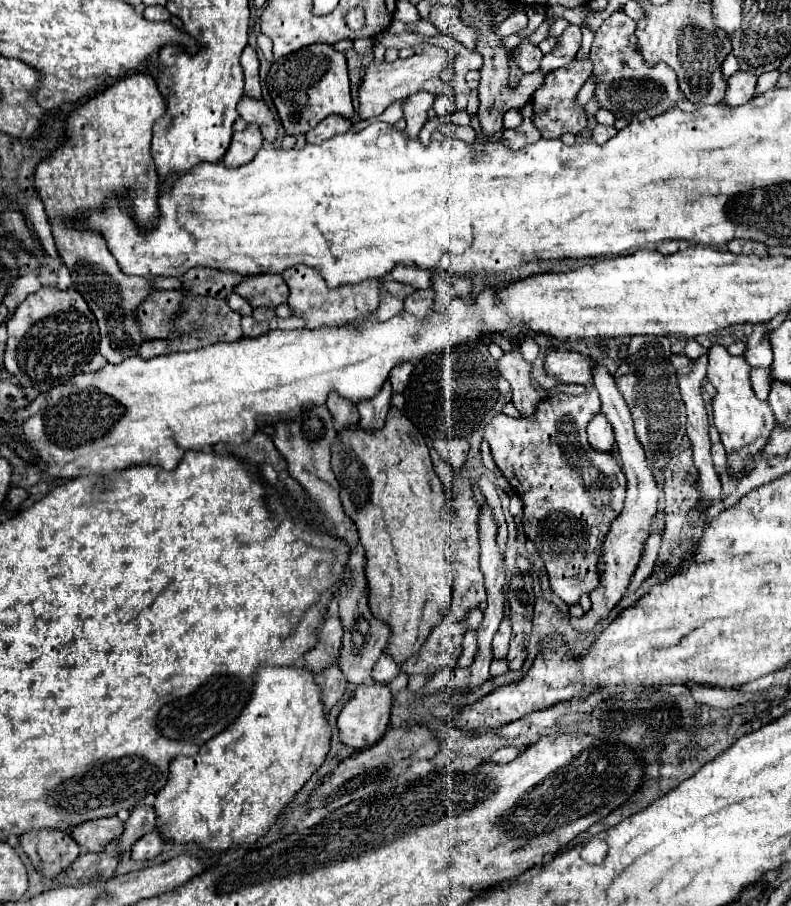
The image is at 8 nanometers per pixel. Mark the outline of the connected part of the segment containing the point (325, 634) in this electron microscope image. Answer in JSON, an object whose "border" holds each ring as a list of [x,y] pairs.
{"border":[[[326,615],[322,621],[322,627],[318,629],[318,643],[304,655],[304,665],[310,671],[322,671],[322,667],[328,667],[334,657],[340,651],[342,643],[342,623],[336,615]]]}

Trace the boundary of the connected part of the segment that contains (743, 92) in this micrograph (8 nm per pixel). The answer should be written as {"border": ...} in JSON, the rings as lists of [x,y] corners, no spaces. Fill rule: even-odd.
{"border":[[[736,71],[730,79],[728,79],[728,89],[726,89],[726,103],[736,107],[736,105],[744,105],[746,101],[750,101],[754,97],[754,89],[756,89],[756,75],[748,73],[748,71]]]}

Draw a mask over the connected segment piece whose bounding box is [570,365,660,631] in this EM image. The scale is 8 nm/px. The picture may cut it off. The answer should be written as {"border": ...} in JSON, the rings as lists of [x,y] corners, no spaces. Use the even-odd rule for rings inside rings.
{"border":[[[598,365],[594,371],[594,387],[600,393],[602,399],[602,413],[606,415],[606,419],[612,423],[614,427],[614,435],[616,435],[616,445],[618,445],[618,453],[622,459],[622,469],[626,473],[628,479],[628,493],[626,493],[626,501],[624,501],[624,509],[622,513],[612,521],[610,531],[604,539],[602,545],[602,555],[598,559],[598,577],[600,577],[600,585],[598,589],[594,589],[590,593],[592,606],[590,611],[580,618],[570,618],[571,625],[574,629],[580,631],[590,631],[598,619],[606,617],[612,607],[624,597],[634,571],[638,567],[638,561],[642,557],[642,549],[644,549],[644,541],[648,537],[648,531],[652,529],[654,517],[656,517],[656,507],[658,507],[658,485],[654,481],[654,475],[646,463],[646,455],[642,445],[638,443],[636,435],[634,435],[634,427],[632,427],[632,417],[630,411],[626,407],[626,401],[622,399],[620,391],[614,387],[614,379],[608,373],[608,369],[604,365]]]}

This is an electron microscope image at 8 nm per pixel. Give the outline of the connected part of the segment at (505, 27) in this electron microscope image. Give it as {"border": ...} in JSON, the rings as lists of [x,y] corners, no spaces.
{"border":[[[514,5],[514,11],[508,15],[506,21],[502,21],[496,29],[500,35],[508,37],[512,33],[520,33],[528,27],[528,15],[526,15],[526,7],[524,5]]]}

